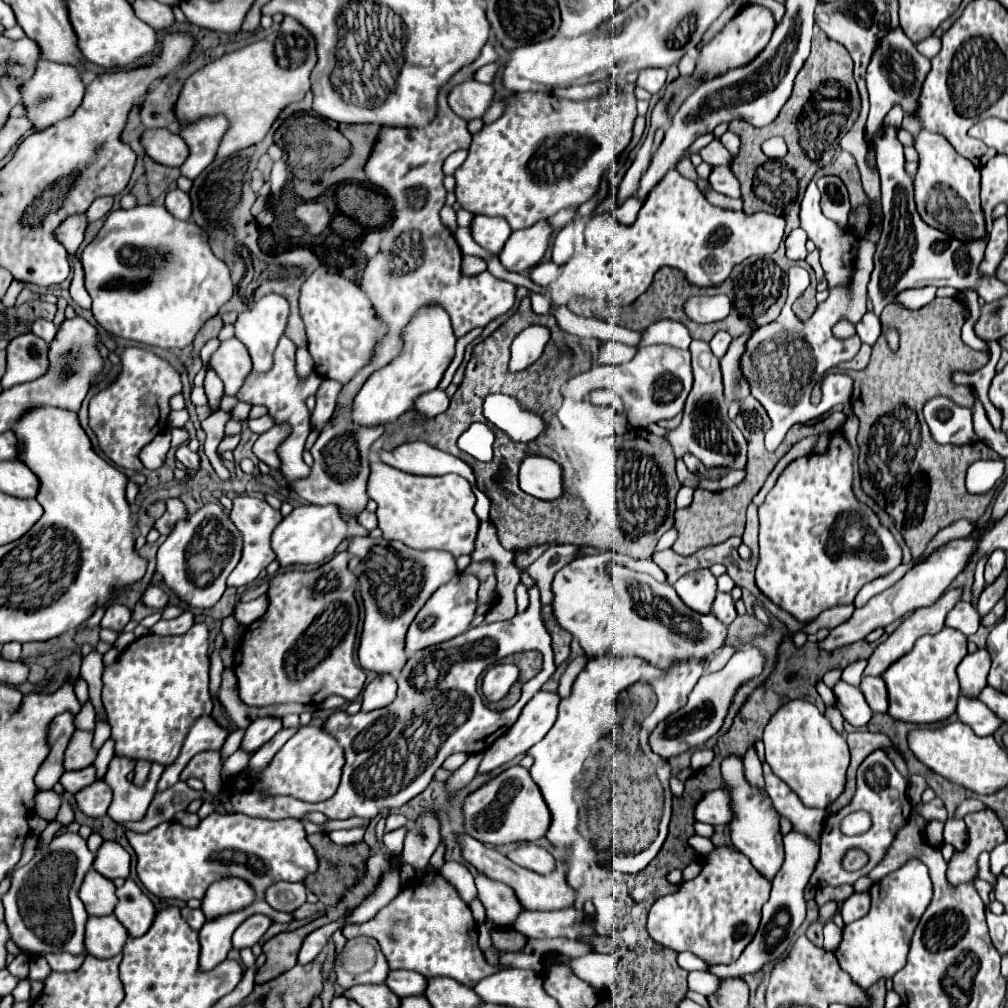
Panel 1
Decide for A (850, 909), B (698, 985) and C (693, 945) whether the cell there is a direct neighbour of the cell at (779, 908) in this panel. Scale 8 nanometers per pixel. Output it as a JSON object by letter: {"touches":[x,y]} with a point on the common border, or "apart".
{"A":"apart","B":{"touches":[713,974]},"C":{"touches":[754,934]}}

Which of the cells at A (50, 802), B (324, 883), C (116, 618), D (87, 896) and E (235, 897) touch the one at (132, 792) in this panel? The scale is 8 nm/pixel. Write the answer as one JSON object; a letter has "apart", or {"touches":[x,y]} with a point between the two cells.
{"A":"apart","B":"apart","C":"apart","D":"apart","E":"apart"}

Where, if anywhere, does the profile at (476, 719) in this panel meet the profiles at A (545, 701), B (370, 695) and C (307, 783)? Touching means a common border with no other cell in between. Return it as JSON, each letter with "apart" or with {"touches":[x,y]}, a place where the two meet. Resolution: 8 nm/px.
{"A":{"touches":[520,713]},"B":{"touches":[389,703]},"C":{"touches":[300,798]}}

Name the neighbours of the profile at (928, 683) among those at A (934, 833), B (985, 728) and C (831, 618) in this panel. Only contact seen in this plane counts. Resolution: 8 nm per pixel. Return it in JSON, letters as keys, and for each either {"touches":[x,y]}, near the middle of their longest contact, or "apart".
{"A":"apart","B":{"touches":[956,703]},"C":"apart"}

